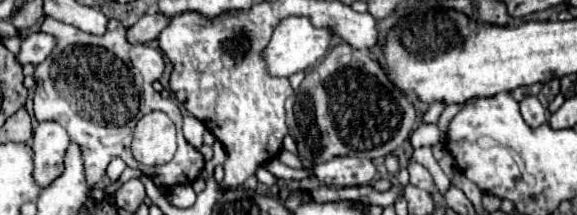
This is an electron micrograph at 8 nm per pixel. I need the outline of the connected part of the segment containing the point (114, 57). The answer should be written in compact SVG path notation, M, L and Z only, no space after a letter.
M45 16L41 32L55 36L57 46L53 52L35 68L35 118L53 120L61 124L71 140L81 144L87 184L93 186L105 174L111 158L119 156L127 166L137 166L131 156L131 136L135 120L151 110L163 110L177 126L179 148L177 148L177 166L159 166L153 172L161 180L161 192L175 184L191 184L205 162L199 150L195 150L181 134L181 108L171 98L163 99L153 90L153 82L161 76L165 60L161 50L149 48L147 44L131 44L127 40L127 28L119 20L109 20L109 30L105 36L87 34L75 26L63 24L51 16Z

